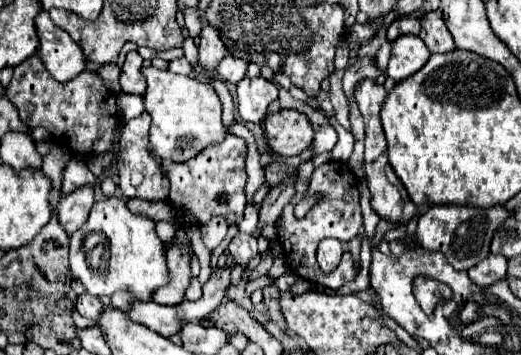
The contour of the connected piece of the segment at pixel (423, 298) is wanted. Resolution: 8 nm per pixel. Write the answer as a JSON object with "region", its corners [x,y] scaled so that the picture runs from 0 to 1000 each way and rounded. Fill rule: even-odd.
{"region":[[[797,783],[793,823],[797,823],[797,839],[800,839],[804,862],[812,868],[812,879],[816,885],[831,885],[831,873],[839,862],[835,823],[843,823],[843,828],[866,828],[866,811],[854,806],[854,800],[846,800],[846,794],[835,794],[835,789]]]}

